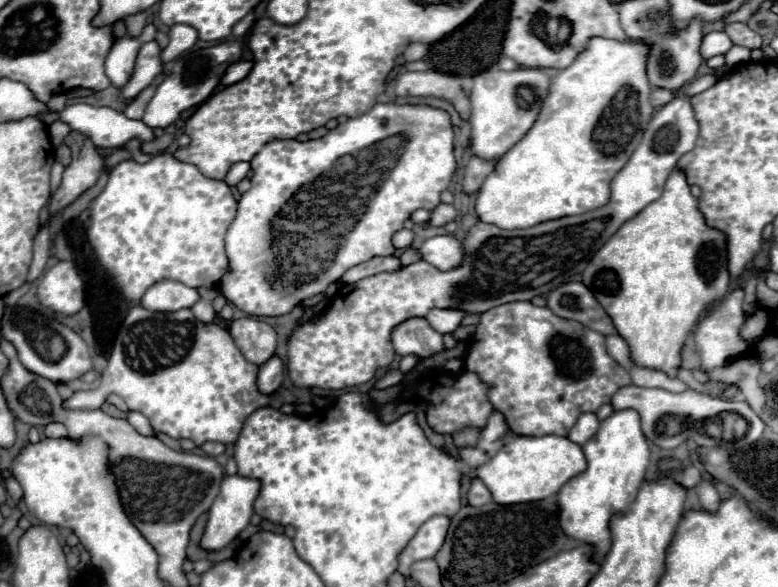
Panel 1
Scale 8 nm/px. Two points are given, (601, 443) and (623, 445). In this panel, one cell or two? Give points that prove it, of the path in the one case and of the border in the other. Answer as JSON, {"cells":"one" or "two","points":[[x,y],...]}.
{"cells":"one","points":[[612,445]]}

